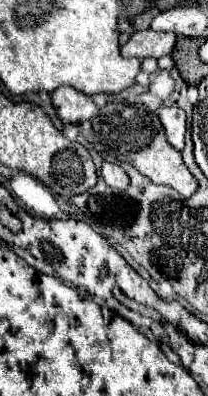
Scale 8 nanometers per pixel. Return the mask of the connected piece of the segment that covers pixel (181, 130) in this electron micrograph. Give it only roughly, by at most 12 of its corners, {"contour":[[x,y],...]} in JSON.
{"contour":[[161,107],[159,119],[167,141],[183,151],[185,111]]}

